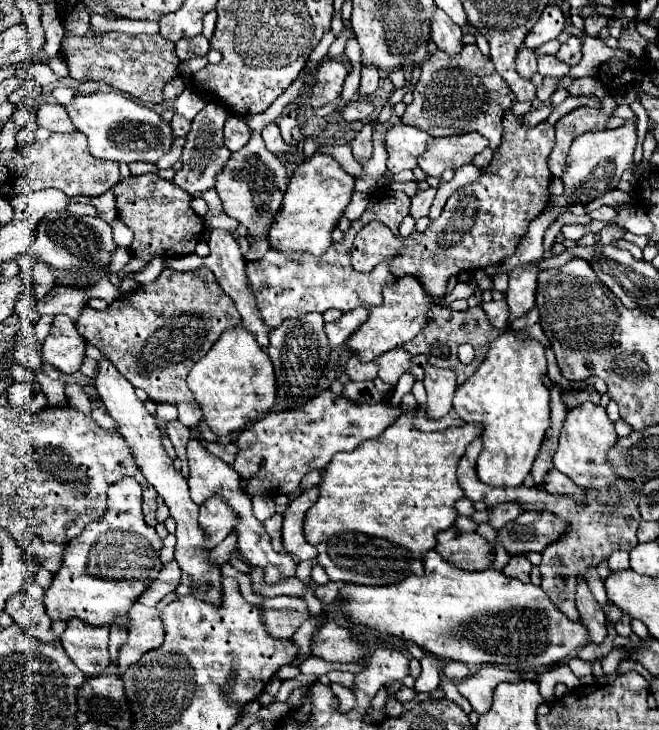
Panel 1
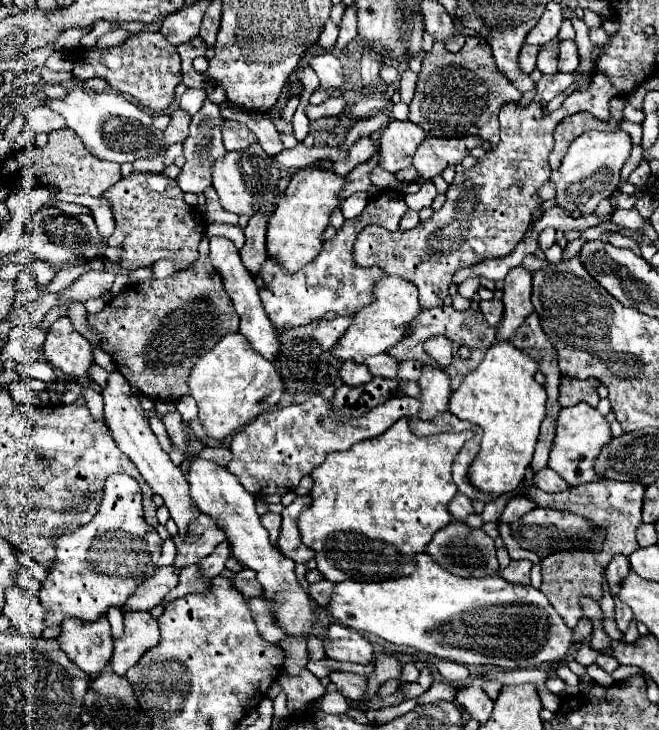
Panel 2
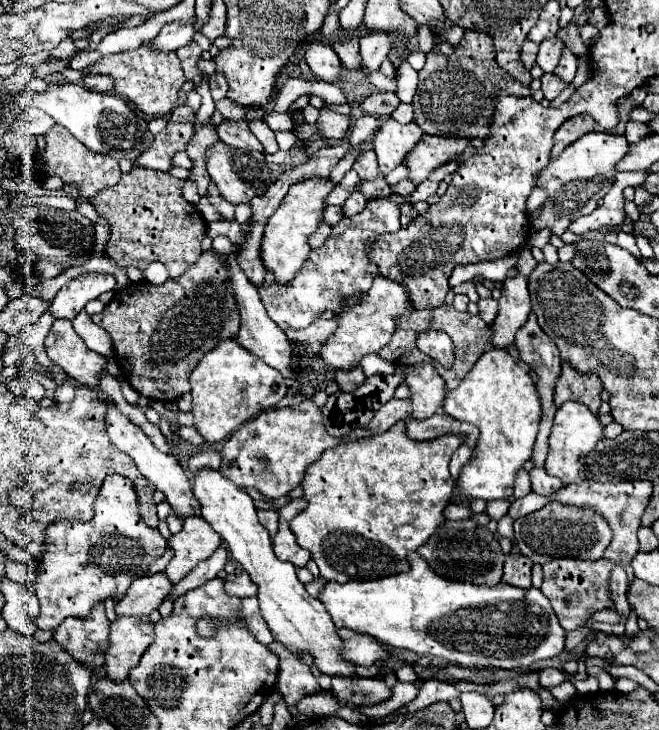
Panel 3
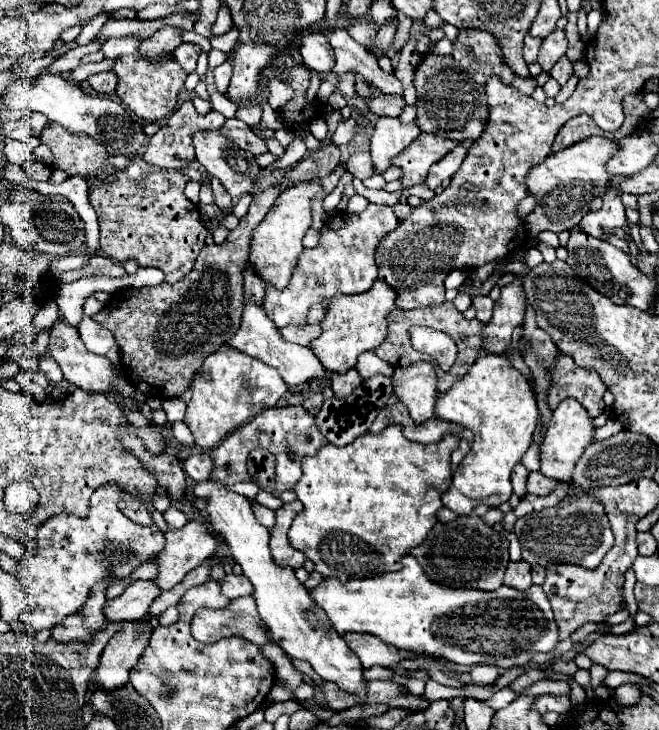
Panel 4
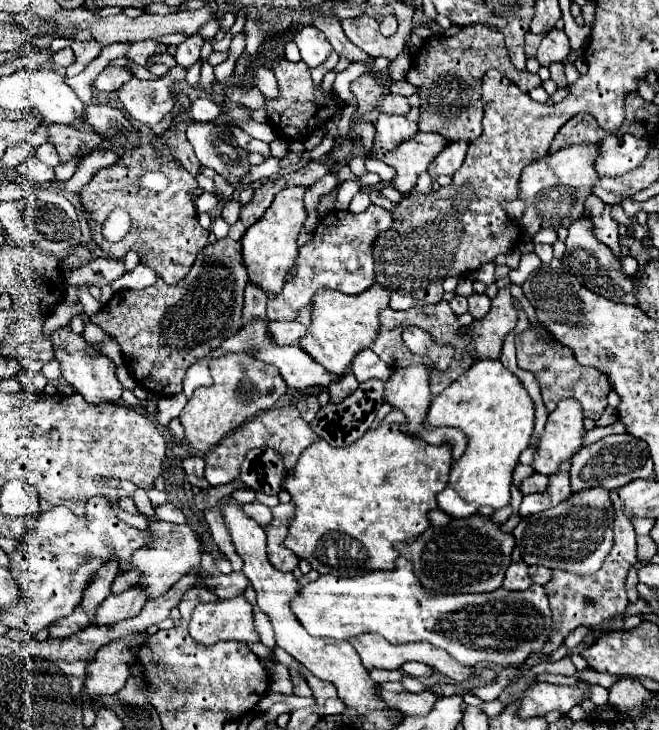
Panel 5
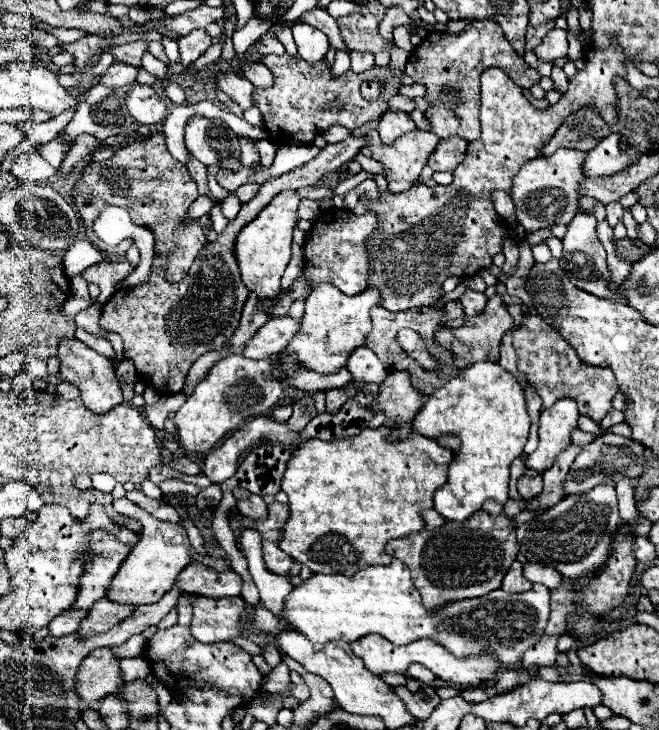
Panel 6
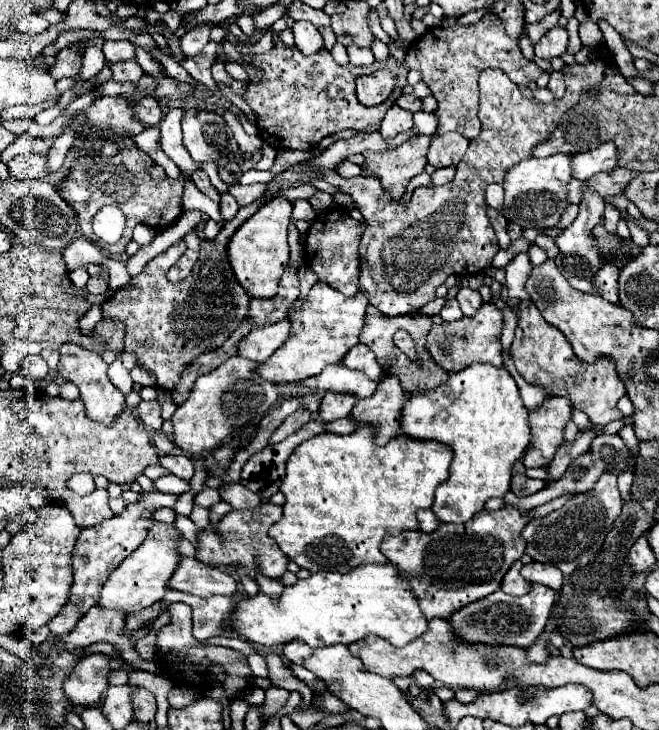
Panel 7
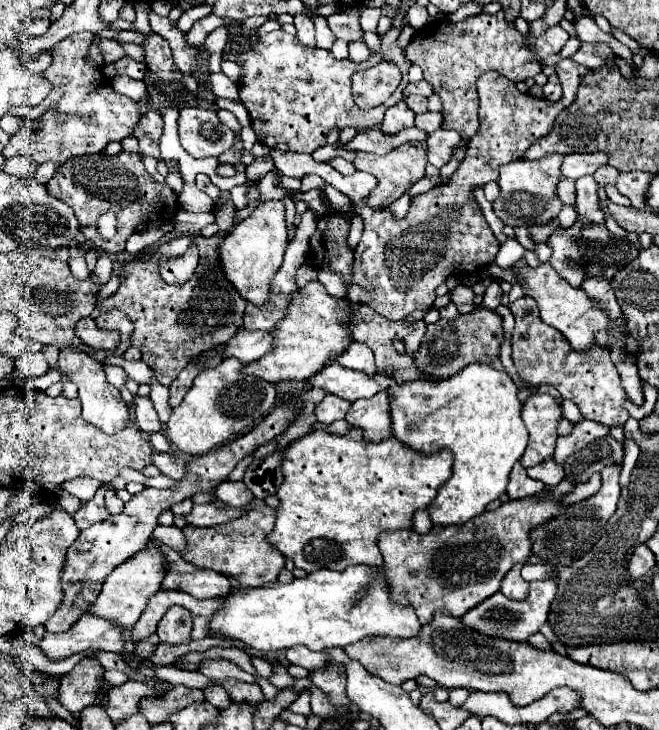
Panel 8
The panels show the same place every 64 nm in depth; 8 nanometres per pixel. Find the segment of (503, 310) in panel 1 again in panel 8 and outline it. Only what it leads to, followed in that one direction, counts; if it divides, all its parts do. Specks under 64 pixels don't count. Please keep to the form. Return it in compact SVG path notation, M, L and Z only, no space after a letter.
M458 284L450 290L450 300L456 304L460 314L470 314L474 310L474 292L464 284Z

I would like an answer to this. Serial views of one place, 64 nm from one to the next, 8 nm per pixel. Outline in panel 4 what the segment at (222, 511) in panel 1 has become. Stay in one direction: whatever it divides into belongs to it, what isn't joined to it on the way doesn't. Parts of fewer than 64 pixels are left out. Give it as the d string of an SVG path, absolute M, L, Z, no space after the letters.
M188 522L186 526L172 530L170 526L164 530L164 548L156 554L156 558L152 558L152 562L158 568L158 574L152 578L152 582L162 590L170 590L172 586L176 586L190 570L194 570L196 566L200 566L206 558L212 556L212 552L216 550L216 538L208 532L206 526L202 526L200 522Z

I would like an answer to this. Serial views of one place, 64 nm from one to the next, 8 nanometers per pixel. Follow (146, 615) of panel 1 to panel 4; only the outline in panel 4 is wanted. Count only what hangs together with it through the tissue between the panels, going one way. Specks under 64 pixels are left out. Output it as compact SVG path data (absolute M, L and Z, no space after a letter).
M122 622L122 632L110 638L100 654L100 664L94 670L94 688L116 690L128 682L130 670L148 646L152 628L148 622Z

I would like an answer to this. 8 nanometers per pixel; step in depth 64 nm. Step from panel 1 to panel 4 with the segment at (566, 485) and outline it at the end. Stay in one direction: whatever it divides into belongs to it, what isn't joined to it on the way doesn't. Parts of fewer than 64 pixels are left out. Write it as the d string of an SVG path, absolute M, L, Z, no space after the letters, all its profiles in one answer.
M530 472L526 490L528 490L530 494L540 494L540 496L544 496L544 494L552 492L552 488L556 488L556 484L558 484L556 480L546 478L542 472Z

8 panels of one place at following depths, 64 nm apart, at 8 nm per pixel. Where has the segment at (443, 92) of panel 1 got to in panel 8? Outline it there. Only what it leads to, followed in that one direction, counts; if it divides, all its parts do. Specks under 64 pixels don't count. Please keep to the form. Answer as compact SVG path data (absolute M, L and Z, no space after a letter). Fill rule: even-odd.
M502 10L498 14L478 14L478 18L474 16L462 22L434 20L414 34L406 50L410 62L422 68L424 80L432 84L434 92L444 102L442 126L456 130L464 138L474 136L478 130L476 80L480 78L480 70L502 72L512 82L524 82L526 78L534 78L542 70L536 54L526 44L526 38L514 28L514 24L508 24ZM492 58L498 58L498 64L494 64Z

